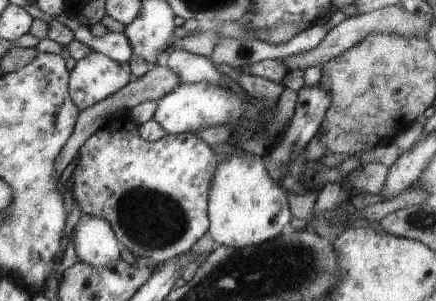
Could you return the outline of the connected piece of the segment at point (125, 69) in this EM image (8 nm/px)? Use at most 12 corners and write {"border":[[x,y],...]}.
{"border":[[91,51],[69,71],[80,112],[124,88],[128,61]]}

